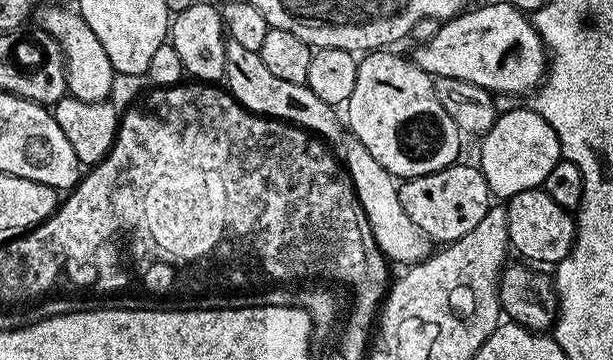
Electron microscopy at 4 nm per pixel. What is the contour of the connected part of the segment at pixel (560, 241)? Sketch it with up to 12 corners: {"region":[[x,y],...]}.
{"region":[[543,187],[507,197],[511,251],[559,264],[576,242],[575,215]]}

